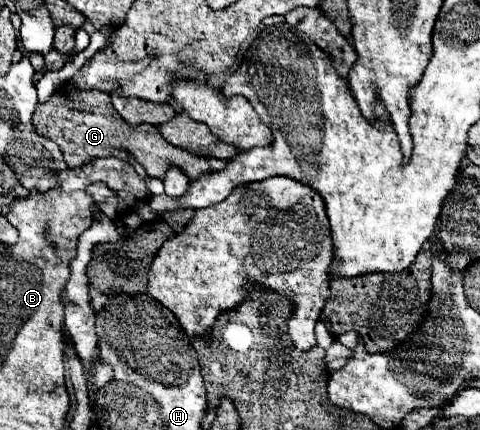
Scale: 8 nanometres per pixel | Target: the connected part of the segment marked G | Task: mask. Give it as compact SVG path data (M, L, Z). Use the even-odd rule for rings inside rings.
M73 87L73 99L69 93L57 91L47 103L37 105L33 115L33 127L39 135L55 141L65 157L69 167L81 167L83 163L115 155L115 151L129 149L129 153L145 167L149 177L163 179L169 167L181 169L189 181L195 181L203 173L213 173L215 169L207 159L191 155L189 151L167 143L155 125L129 125L111 105L109 93L103 91L79 91Z

